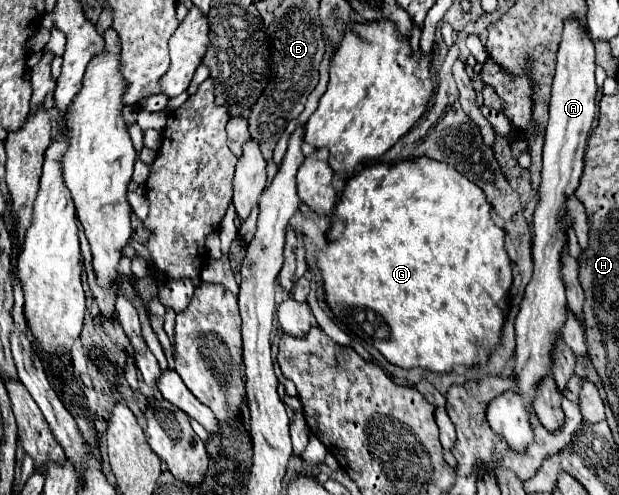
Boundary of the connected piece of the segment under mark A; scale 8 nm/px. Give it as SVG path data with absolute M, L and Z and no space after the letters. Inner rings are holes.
M565 18L561 44L557 50L557 72L551 86L549 100L549 122L545 132L543 146L543 182L539 188L539 206L535 210L533 226L533 278L525 288L525 298L521 302L521 310L515 318L517 332L517 348L515 348L515 380L519 386L519 394L505 392L489 404L487 422L491 428L503 436L509 446L517 452L523 452L531 442L531 426L527 416L527 406L533 404L533 396L537 392L539 380L551 372L551 352L557 334L561 332L567 300L565 300L565 284L561 280L561 250L563 250L563 232L561 218L565 218L565 200L567 194L573 194L579 186L579 178L583 174L583 158L587 148L587 138L593 128L595 112L597 112L597 84L595 84L595 48L593 40L587 34L585 26L579 18Z

